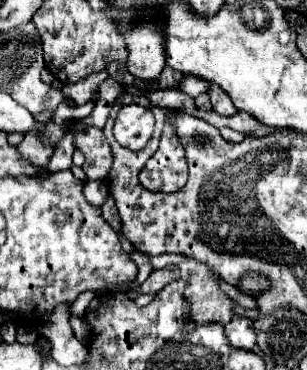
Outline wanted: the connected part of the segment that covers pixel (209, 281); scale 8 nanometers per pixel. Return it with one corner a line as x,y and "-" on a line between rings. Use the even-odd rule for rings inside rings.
162,254
162,256
152,256
150,264
154,268
162,268
162,264
178,264
180,266
182,280
186,284
184,298
186,298
186,302
190,302
190,318
194,322
198,322
198,324
206,324
206,322
228,324
230,318
234,318
234,300
220,288
220,276
214,274
214,270
210,270
210,266
206,266
204,262
198,262
198,260
186,258
186,256

